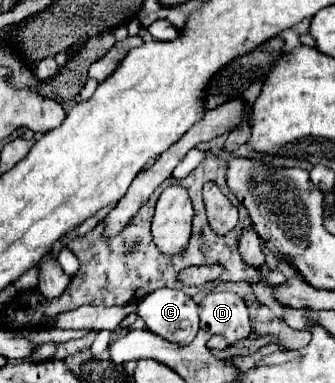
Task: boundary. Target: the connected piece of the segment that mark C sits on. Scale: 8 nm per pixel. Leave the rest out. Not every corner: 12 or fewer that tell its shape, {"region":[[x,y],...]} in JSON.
{"region":[[152,291],[138,303],[150,331],[188,345],[198,307],[184,291]]}

